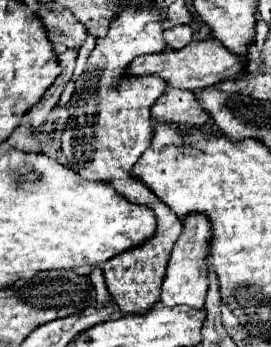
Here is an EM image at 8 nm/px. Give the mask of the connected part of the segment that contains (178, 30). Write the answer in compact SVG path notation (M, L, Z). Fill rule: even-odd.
M178 25L174 29L166 31L166 43L170 49L182 49L192 41L192 29L190 25Z

